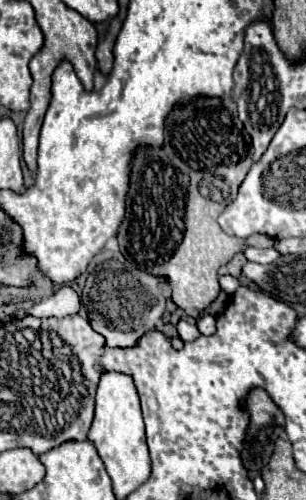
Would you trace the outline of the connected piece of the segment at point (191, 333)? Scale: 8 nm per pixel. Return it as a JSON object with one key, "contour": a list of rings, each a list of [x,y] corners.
{"contour":[[[179,319],[177,331],[179,331],[179,337],[181,337],[183,341],[191,341],[191,339],[195,339],[195,337],[199,337],[199,335],[201,335],[201,333],[199,333],[199,329],[197,329],[195,325],[189,325],[185,319]]]}

